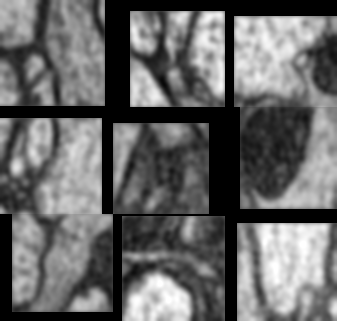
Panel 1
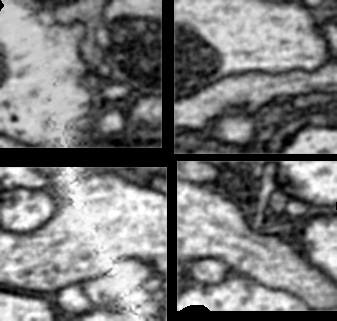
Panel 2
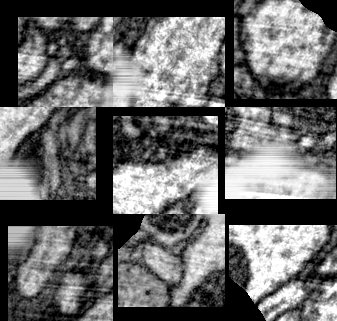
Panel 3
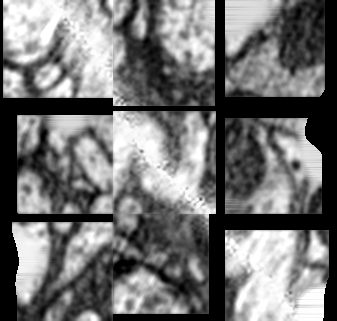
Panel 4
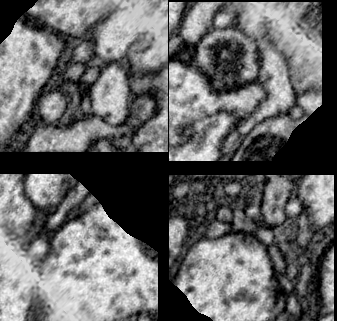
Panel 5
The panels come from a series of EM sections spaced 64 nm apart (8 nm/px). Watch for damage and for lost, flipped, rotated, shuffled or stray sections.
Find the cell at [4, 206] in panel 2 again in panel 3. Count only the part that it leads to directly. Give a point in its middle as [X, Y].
[325, 308]

